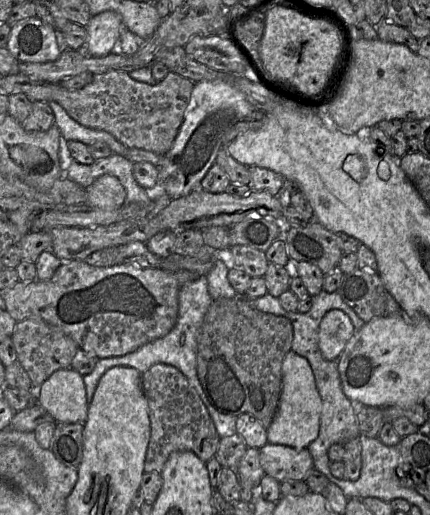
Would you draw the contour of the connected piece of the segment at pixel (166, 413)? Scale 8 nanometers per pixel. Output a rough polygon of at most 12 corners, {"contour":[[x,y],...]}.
{"contour":[[142,374],[150,439],[144,472],[176,451],[202,461],[219,436],[185,375]]}

